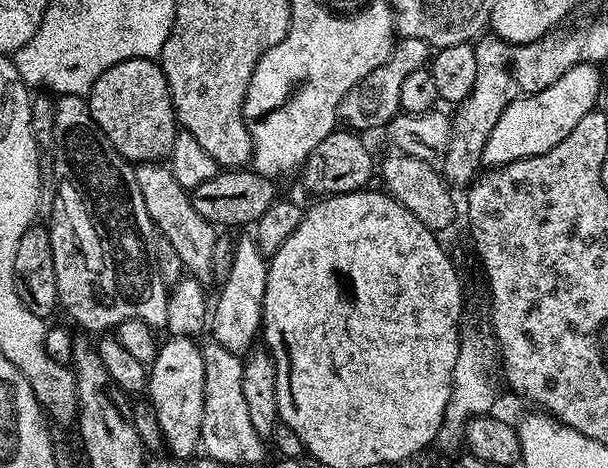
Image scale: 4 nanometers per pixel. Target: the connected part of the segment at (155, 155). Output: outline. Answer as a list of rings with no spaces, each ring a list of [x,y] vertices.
[[[126,59],[114,63],[93,85],[91,116],[124,159],[132,164],[163,161],[170,156],[177,120],[162,66],[153,59]]]

